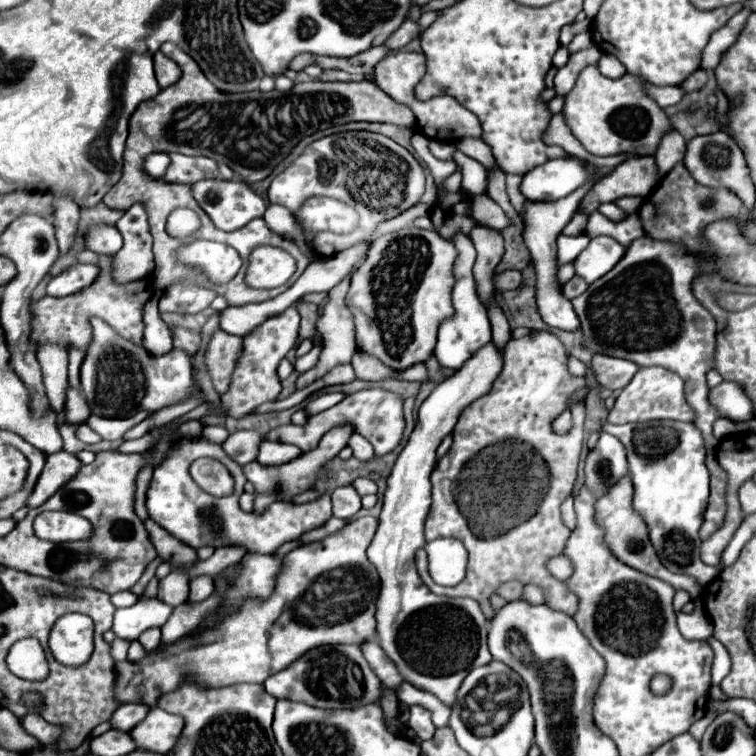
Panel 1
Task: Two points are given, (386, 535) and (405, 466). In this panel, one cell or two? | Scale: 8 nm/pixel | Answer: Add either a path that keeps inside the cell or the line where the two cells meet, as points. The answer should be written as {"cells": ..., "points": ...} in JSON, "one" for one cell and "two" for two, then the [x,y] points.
{"cells":"one","points":[[393,500]]}

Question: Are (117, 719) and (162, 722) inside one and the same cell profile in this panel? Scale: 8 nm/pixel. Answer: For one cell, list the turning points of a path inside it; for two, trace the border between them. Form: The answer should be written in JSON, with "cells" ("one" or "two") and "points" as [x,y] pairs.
{"cells":"two","points":[[130,732],[132,731],[132,729],[135,729],[149,715],[149,712],[153,708]]}

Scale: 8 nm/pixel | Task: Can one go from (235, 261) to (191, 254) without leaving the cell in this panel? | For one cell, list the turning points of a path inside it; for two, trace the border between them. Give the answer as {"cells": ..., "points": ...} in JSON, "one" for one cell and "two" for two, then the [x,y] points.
{"cells":"one","points":[[214,257]]}

